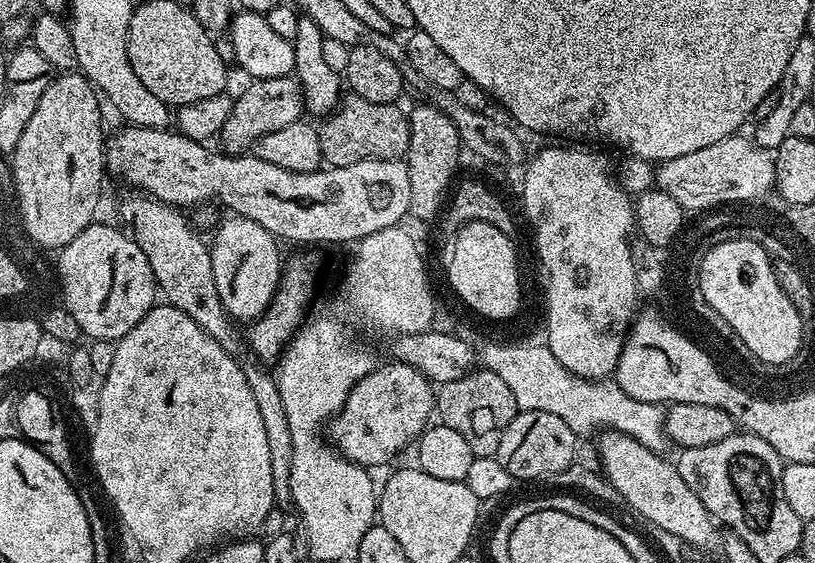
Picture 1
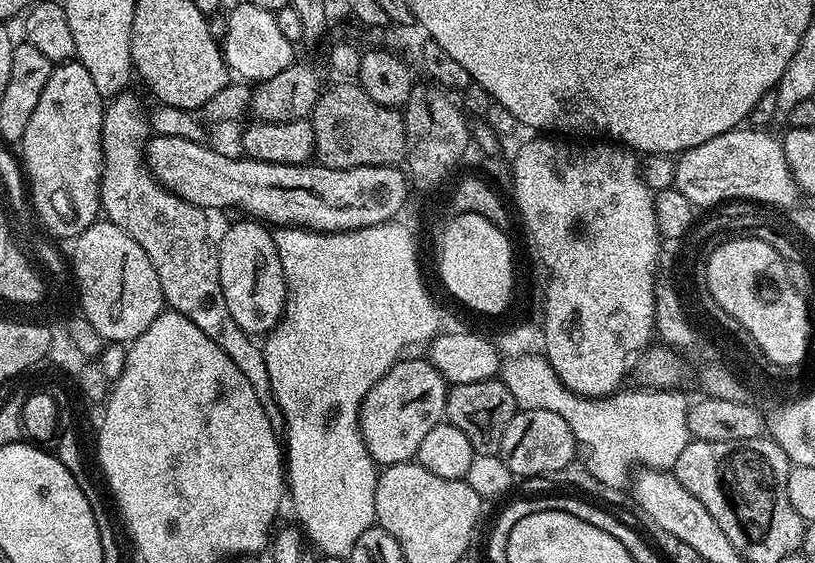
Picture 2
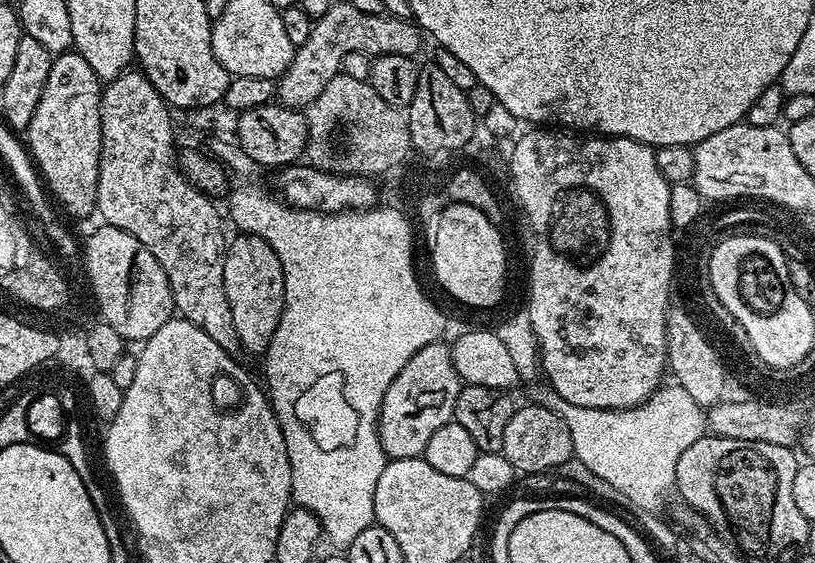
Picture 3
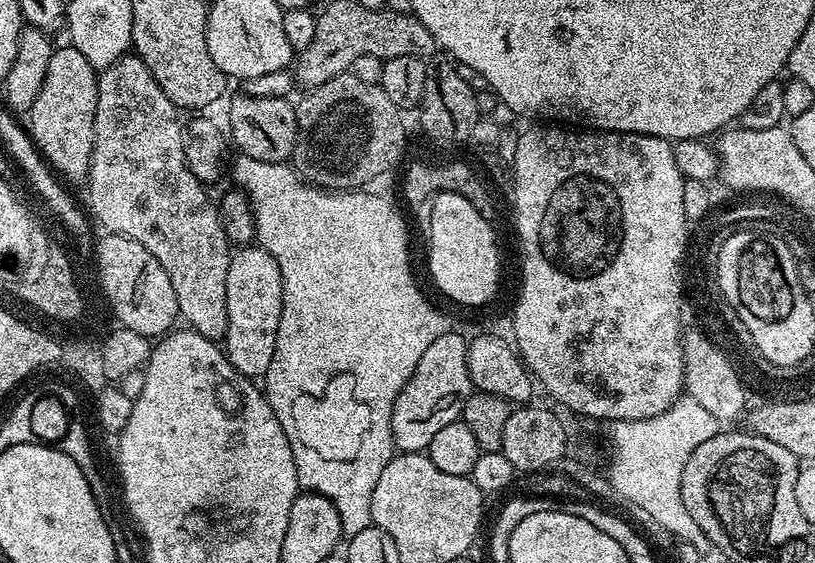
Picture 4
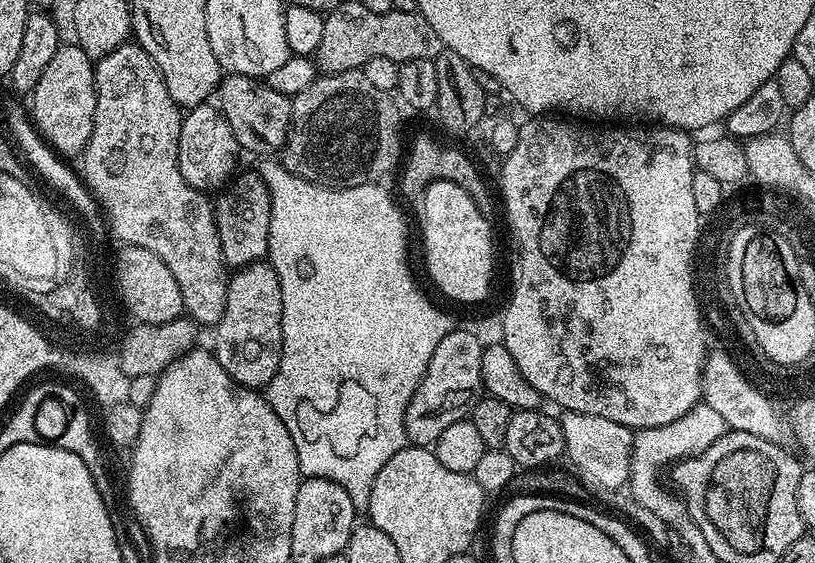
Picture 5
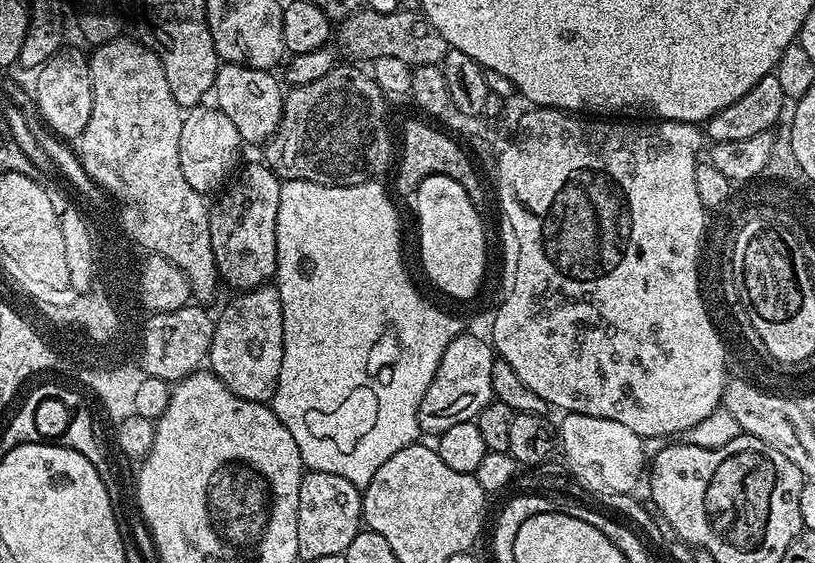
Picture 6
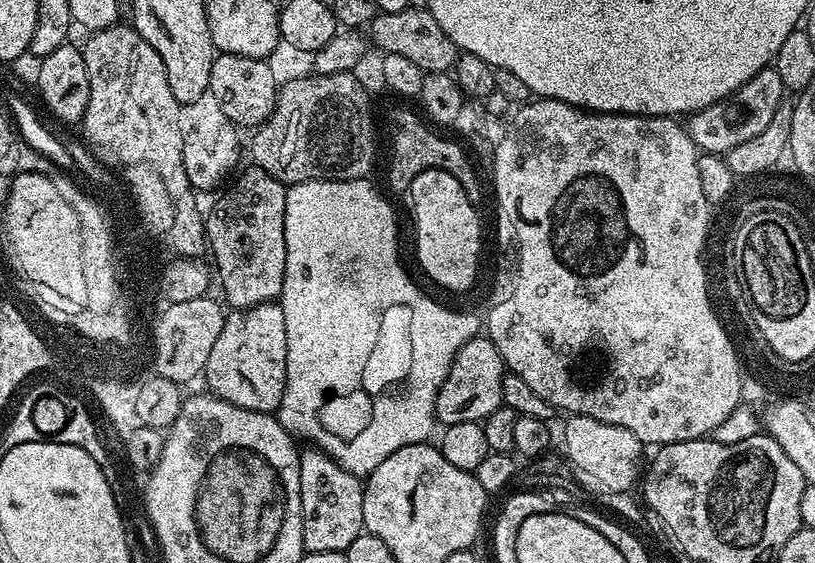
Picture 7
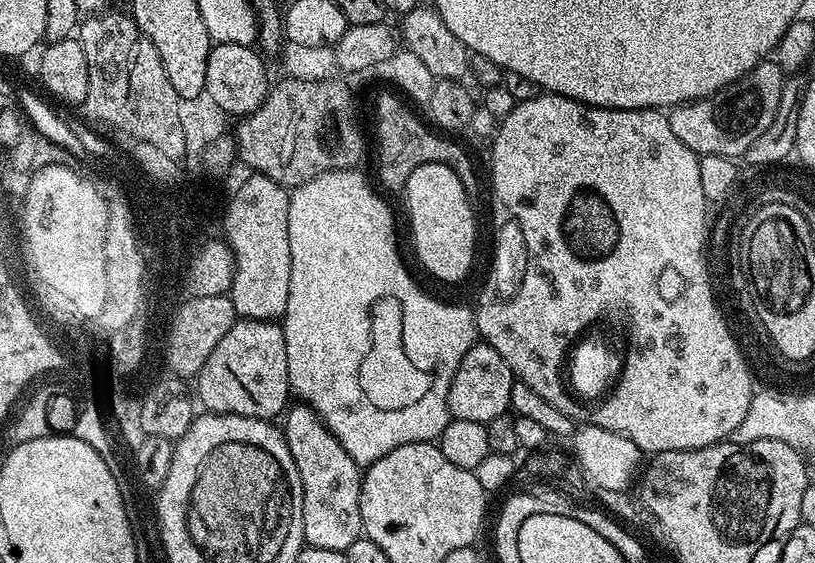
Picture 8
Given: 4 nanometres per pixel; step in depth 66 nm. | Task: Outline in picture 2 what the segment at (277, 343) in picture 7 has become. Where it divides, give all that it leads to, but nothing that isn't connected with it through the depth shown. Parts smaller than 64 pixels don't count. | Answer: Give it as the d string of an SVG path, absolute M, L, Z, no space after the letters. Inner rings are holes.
M255 218L240 219L244 220L230 225L224 237L218 240L222 294L226 294L226 306L230 306L234 322L238 322L246 335L260 338L280 323L288 298L288 284L284 280L282 262L278 258L272 232Z

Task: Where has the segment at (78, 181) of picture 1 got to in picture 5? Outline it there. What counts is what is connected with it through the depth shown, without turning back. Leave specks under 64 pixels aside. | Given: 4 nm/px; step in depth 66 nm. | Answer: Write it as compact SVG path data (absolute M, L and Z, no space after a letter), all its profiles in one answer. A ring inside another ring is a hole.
M64 42L54 58L46 65L42 78L38 78L38 86L30 93L30 119L35 125L41 139L64 158L79 157L84 147L90 142L90 134L94 130L94 106L96 105L96 69L93 57L86 54L75 42Z

